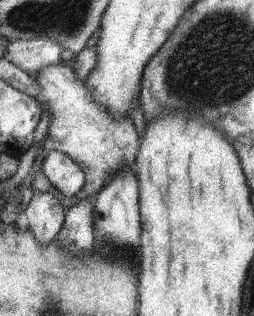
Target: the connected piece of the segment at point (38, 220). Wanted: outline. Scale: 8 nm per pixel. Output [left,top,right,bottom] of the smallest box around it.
[23,189,66,242]

